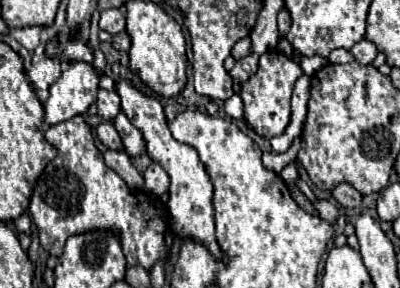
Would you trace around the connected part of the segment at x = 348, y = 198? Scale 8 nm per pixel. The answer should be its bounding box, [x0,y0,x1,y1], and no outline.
[331,182,361,208]

